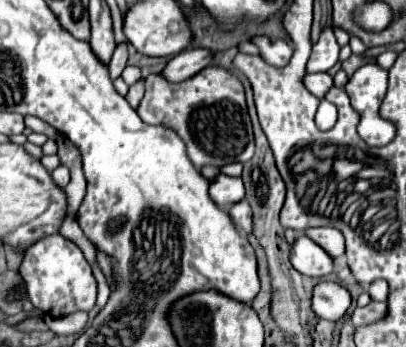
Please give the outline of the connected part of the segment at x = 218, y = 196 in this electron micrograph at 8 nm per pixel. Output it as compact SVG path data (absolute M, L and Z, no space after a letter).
M218 174L210 182L210 198L220 206L232 206L234 202L240 202L244 198L244 184L242 178L232 178L226 174Z

